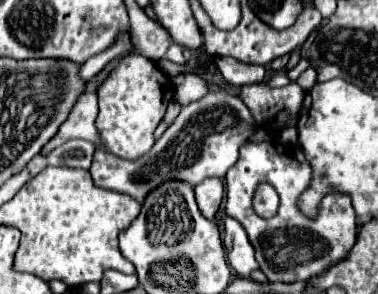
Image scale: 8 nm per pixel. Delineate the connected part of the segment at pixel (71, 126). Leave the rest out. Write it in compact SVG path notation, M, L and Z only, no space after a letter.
M125 55L113 59L93 81L87 83L85 91L79 95L77 103L73 105L67 121L59 127L59 133L41 149L41 155L49 155L57 145L61 145L65 139L71 139L71 137L81 137L81 139L89 139L89 141L97 141L97 129L95 129L95 117L97 117L97 89L99 85L105 81L107 73L111 73L119 61L123 59Z

